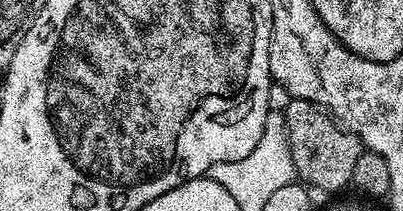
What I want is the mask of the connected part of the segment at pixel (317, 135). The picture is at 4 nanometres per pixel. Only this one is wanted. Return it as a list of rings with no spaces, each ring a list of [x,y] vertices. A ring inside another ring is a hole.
[[[291,98],[288,103],[288,106],[282,107],[281,129],[289,140],[286,153],[296,179],[308,187],[316,186],[319,190],[348,189],[351,186],[353,167],[357,165],[357,156],[361,156],[365,149],[359,137],[343,129],[327,111],[309,100]]]

